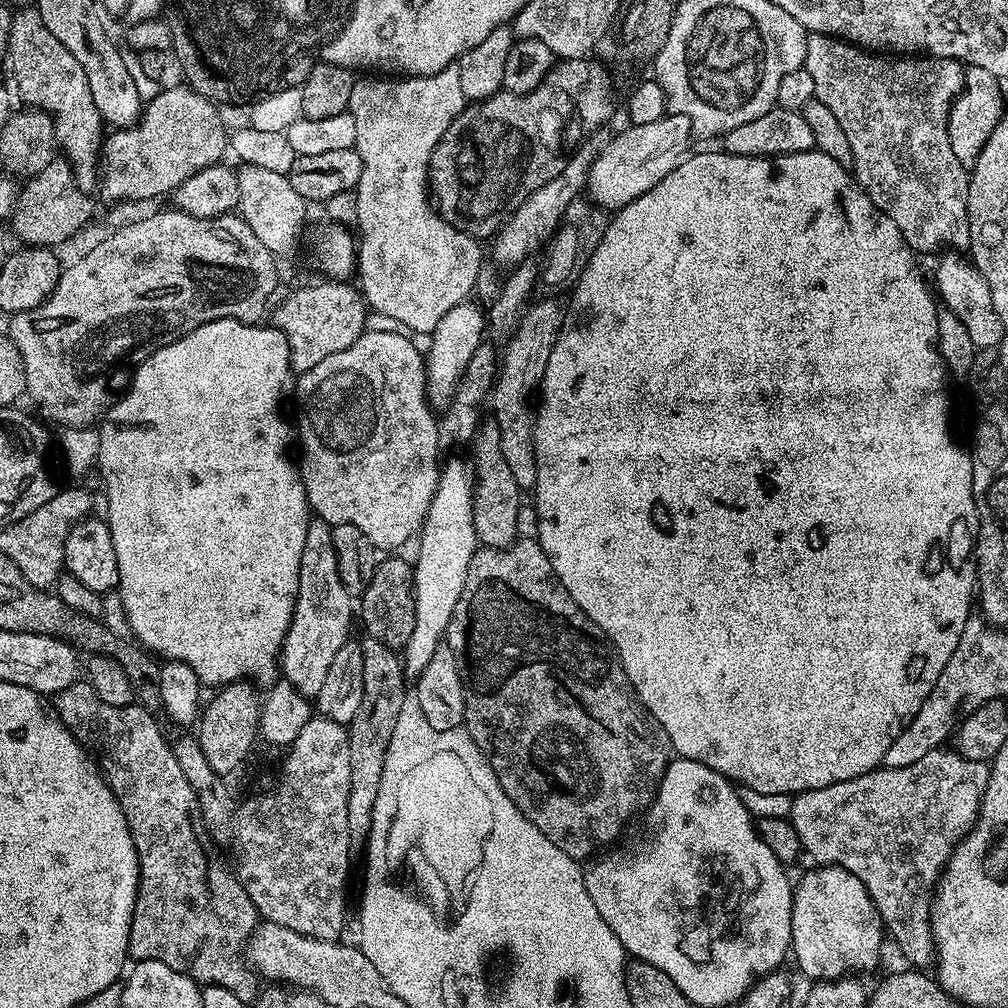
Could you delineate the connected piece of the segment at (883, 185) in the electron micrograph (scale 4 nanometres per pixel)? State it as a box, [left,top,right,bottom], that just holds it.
[803,34,970,253]

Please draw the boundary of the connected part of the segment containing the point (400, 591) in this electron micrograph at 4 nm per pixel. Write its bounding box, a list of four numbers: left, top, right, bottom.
[358,554,416,650]

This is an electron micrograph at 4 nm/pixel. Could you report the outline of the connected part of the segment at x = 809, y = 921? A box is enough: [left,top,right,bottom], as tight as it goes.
[790,864,886,982]

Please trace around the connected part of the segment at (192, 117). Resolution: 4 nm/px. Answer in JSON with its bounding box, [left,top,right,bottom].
[98,82,230,205]

